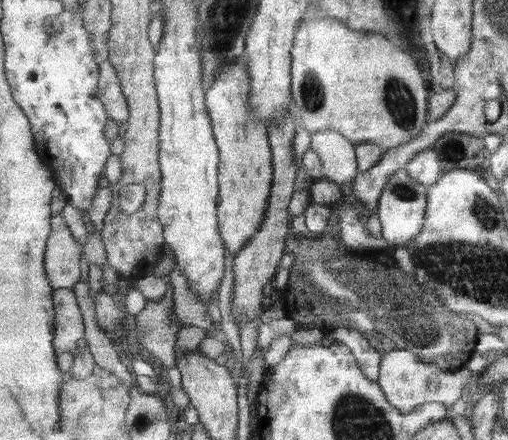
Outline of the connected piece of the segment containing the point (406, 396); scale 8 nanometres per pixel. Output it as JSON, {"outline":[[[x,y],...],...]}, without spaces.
{"outline":[[[406,349],[383,353],[379,385],[386,393],[388,400],[404,414],[411,413],[420,405],[431,402],[444,403],[450,411],[453,404],[456,404],[462,397],[466,397],[467,389],[476,374],[471,373],[465,367],[446,370],[438,363],[424,363],[421,358],[418,353]]]}

